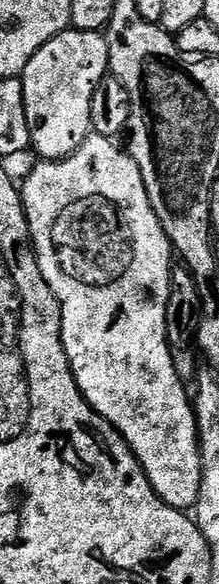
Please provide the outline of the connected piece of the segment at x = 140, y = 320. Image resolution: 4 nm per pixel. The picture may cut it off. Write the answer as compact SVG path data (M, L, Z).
M87 139L84 143L80 143L80 147L67 157L64 161L55 161L53 163L38 163L38 166L31 171L26 177L26 182L21 182L20 192L22 195L22 206L26 209L26 217L30 221L30 240L32 242L32 253L36 258L36 266L40 276L48 283L48 287L56 295L58 306L62 308L62 342L64 343L64 351L70 357L70 366L74 372L74 377L78 381L80 391L85 395L86 402L94 406L95 413L99 414L103 422L109 423L112 428L117 429L121 437L125 437L128 447L136 455L136 459L142 463L144 475L149 477L152 487L158 493L161 501L166 501L173 509L181 509L190 511L197 506L198 503L198 483L200 480L200 442L198 440L198 419L192 412L192 401L189 396L182 397L182 377L178 373L174 373L174 357L170 347L170 340L166 334L166 324L168 323L168 299L170 298L170 275L172 272L172 264L170 265L170 257L172 258L172 250L170 248L170 240L168 235L164 235L164 227L160 227L160 219L156 219L156 215L152 211L152 203L148 199L148 191L144 187L144 179L140 175L140 167L136 167L136 163L128 156L125 148L117 149L115 142L110 139Z

